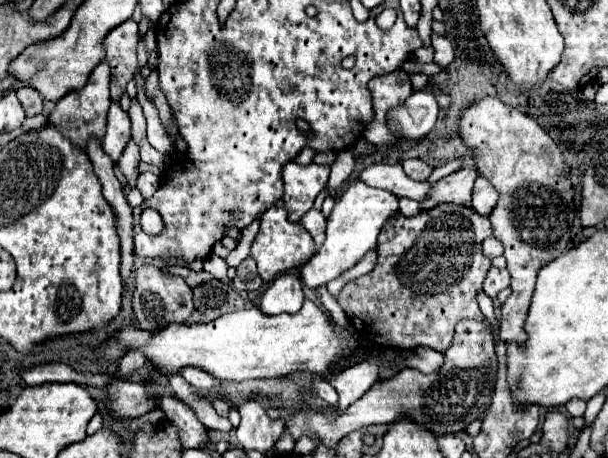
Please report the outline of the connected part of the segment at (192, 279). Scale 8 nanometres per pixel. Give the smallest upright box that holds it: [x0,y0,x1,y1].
[170,269,212,287]

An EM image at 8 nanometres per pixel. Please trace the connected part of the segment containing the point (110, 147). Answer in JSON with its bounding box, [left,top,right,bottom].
[102,103,130,163]

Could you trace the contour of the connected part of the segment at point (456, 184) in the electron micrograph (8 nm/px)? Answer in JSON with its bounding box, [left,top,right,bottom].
[420,167,480,209]

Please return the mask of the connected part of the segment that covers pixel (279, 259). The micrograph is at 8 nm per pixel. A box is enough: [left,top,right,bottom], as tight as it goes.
[250,207,314,281]

